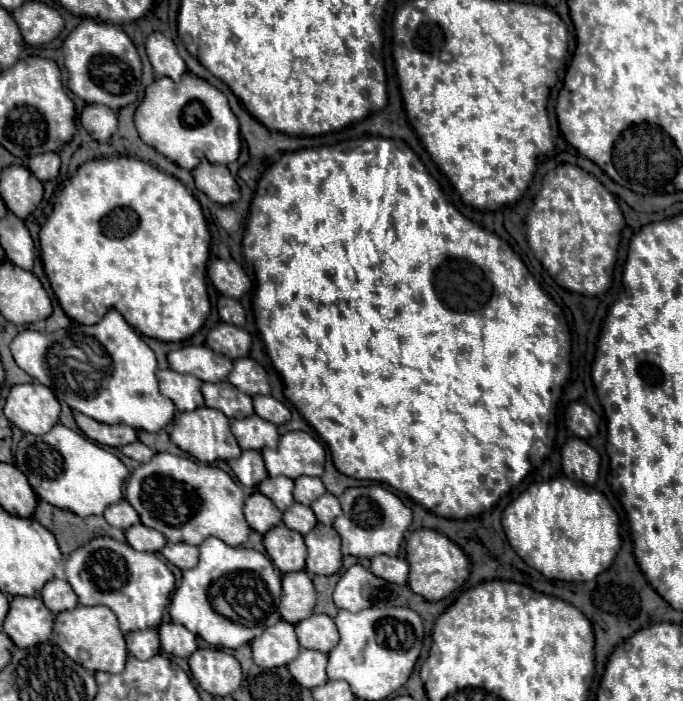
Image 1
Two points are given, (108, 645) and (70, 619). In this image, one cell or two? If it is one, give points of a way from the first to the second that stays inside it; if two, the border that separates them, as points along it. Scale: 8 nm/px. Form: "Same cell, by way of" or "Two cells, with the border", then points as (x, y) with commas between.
Same cell, by way of (77, 628)

